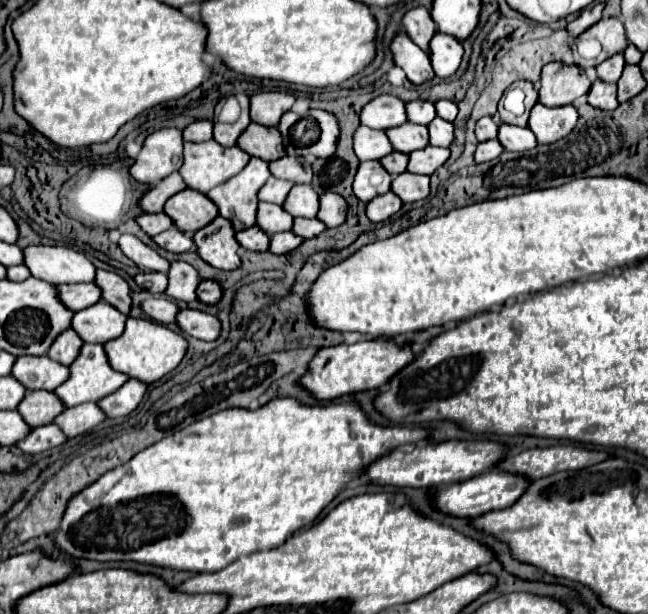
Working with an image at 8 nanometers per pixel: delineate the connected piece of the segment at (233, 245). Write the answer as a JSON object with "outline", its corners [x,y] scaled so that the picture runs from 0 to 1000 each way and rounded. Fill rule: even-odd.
{"outline":[[[335,352],[323,368],[298,381],[307,417],[338,440],[363,440],[372,433],[366,414],[369,394],[363,388],[363,371],[344,352]]]}

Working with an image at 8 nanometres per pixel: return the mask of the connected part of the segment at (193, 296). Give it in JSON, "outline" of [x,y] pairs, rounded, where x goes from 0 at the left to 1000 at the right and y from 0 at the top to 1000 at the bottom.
{"outline":[[[264,427],[261,436],[261,469],[255,472],[258,482],[282,492],[304,489],[304,466],[310,459],[307,443],[289,427]]]}

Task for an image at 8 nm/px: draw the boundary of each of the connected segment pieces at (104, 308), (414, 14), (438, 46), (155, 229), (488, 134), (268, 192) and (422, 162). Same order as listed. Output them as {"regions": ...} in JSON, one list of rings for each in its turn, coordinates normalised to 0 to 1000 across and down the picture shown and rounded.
{"regions":[[[[150,492],[113,515],[113,537],[128,550],[128,557],[162,560],[177,554],[193,537],[196,515],[181,508],[171,495]]],[[[653,10],[647,13],[637,13],[625,23],[622,29],[622,42],[625,42],[625,52],[628,59],[653,81],[662,88],[662,68],[665,62],[671,59],[674,52],[674,39],[671,33],[665,29],[665,20]]],[[[674,52],[665,72],[665,104],[677,127],[699,124],[715,98],[715,75],[699,65],[699,59],[687,59]]],[[[248,345],[248,349],[218,349],[218,352],[211,352],[211,362],[230,384],[242,384],[242,381],[248,381],[248,378],[255,378],[267,368],[267,358],[255,345]]],[[[748,189],[736,199],[736,208],[733,208],[733,218],[736,218],[736,228],[739,231],[748,231],[748,228],[761,228],[767,225],[767,212],[770,212],[770,202],[764,199],[761,189]]],[[[415,290],[409,306],[403,306],[400,313],[400,326],[409,326],[409,329],[424,329],[424,332],[437,332],[446,309],[452,306],[455,300],[446,296],[446,293],[431,293],[431,290]]],[[[662,238],[653,241],[647,248],[631,251],[631,280],[637,283],[668,283],[674,274],[681,274],[696,254],[693,241],[674,241],[674,238]]]]}

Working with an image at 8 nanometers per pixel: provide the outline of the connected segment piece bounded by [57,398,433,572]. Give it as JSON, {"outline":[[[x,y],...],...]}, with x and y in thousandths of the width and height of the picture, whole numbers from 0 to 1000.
{"outline":[[[424,648],[415,658],[397,664],[397,668],[378,668],[378,664],[353,664],[347,671],[335,671],[316,684],[307,684],[304,691],[295,691],[282,697],[279,704],[258,710],[245,717],[242,723],[218,733],[205,749],[196,756],[168,765],[162,775],[156,775],[144,792],[131,795],[131,801],[119,805],[113,818],[106,818],[106,831],[100,831],[97,850],[88,863],[88,889],[100,896],[113,909],[140,909],[140,912],[208,912],[208,915],[227,915],[227,919],[245,919],[270,928],[295,928],[295,932],[335,932],[356,915],[363,915],[369,906],[390,902],[397,896],[418,896],[431,893],[452,866],[483,853],[489,840],[498,834],[508,818],[517,814],[517,808],[545,782],[554,782],[563,765],[582,752],[588,743],[600,739],[603,733],[622,726],[622,723],[644,723],[650,717],[659,717],[668,707],[662,697],[628,697],[628,694],[585,694],[569,684],[566,671],[551,655],[523,655],[523,658],[502,658],[502,661],[477,661],[468,655],[458,655],[455,648]]]}

